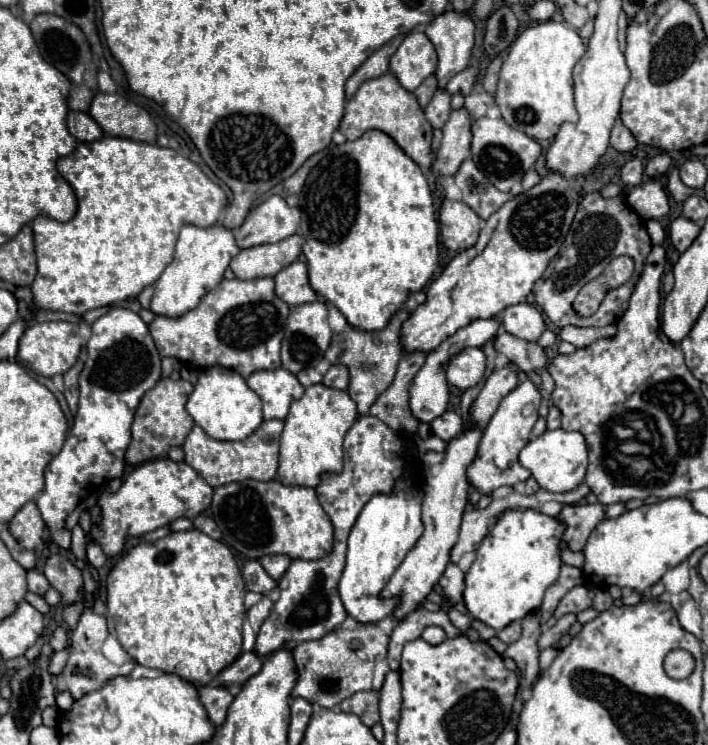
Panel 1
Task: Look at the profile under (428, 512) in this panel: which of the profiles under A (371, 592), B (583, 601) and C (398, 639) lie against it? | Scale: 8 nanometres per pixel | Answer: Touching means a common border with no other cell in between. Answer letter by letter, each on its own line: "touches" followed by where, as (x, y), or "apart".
A: touches (406, 555)
B: apart
C: touches (409, 611)

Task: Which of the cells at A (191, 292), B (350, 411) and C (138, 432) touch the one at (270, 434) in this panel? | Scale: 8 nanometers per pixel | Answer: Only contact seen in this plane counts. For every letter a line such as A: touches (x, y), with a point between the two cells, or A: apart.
A: apart
B: touches (279, 448)
C: touches (188, 434)

